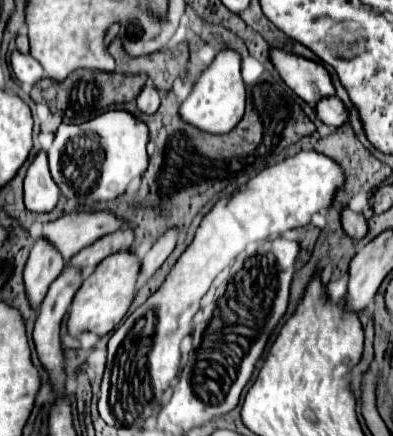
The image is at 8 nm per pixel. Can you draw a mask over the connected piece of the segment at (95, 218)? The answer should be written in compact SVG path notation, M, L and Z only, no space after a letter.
M95 212L95 214L67 214L55 222L43 224L41 238L57 248L63 260L71 260L79 250L91 246L99 238L121 228L121 220L117 220L111 212Z

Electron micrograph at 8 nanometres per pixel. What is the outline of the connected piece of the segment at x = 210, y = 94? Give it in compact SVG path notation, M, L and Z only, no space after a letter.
M223 50L215 56L209 68L203 70L199 80L195 82L191 94L179 108L181 120L199 128L201 132L211 134L227 134L239 120L243 118L245 110L245 84L241 80L241 58L233 50Z

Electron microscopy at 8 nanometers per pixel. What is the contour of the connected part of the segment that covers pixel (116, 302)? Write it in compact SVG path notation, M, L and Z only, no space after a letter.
M117 252L103 260L93 274L83 280L81 288L77 290L67 318L67 330L73 338L79 338L83 332L93 332L99 336L109 334L127 314L129 304L135 296L135 282L139 276L139 260L131 252Z

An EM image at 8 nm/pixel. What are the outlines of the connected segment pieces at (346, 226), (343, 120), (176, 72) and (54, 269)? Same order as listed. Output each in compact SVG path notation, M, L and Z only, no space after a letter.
M345 208L341 222L343 222L343 230L353 238L355 244L359 244L367 236L367 220L363 218L363 214L355 214L349 208Z
M337 96L319 100L315 110L317 110L319 120L321 120L321 122L325 122L327 126L335 126L335 128L339 128L339 126L343 126L343 124L347 124L347 122L349 122L347 108L345 108L345 104L343 104Z
M119 38L113 40L109 46L109 52L117 58L117 68L123 74L147 74L151 84L159 88L159 92L171 92L173 82L183 76L187 70L187 48L183 44L167 50L167 52L155 52L149 56L141 58L129 58L123 48Z
M43 240L35 242L29 254L29 260L25 264L25 270L23 270L25 292L33 310L41 306L51 282L61 274L63 266L65 262L61 260L59 254L55 254L55 250L47 242Z

